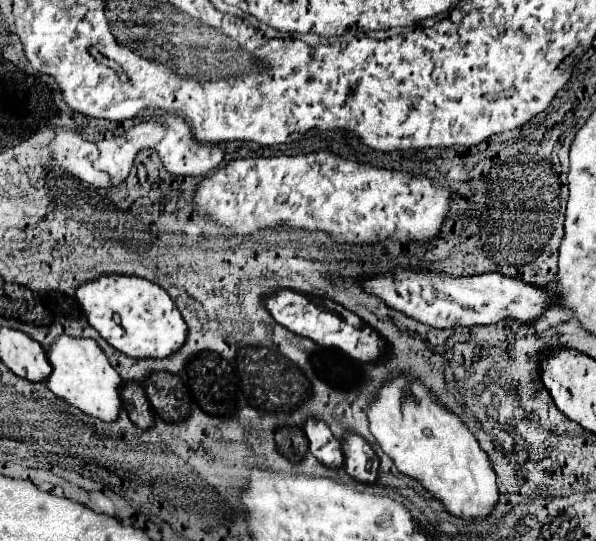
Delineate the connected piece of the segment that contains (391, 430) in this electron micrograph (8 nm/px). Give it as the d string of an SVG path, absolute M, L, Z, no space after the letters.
M391 377L391 381L385 383L385 391L381 391L381 395L377 395L377 399L373 401L373 407L369 407L369 423L373 437L377 439L379 447L393 459L397 471L411 479L417 479L425 491L429 491L445 505L447 513L465 521L489 517L499 501L499 491L495 483L497 475L489 463L487 453L479 447L471 431L461 425L461 419L457 419L457 415L453 415L451 411L445 411L445 407L441 407L419 381Z

